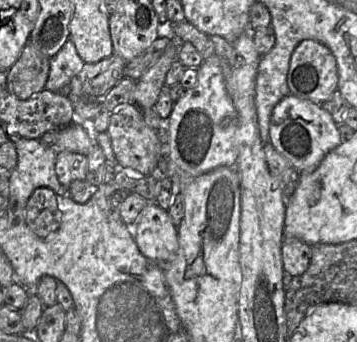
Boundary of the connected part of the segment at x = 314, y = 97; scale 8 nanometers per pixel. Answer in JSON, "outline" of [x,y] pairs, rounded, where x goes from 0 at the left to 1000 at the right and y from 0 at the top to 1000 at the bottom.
{"outline":[[[857,114],[821,149],[804,216],[810,275],[885,304],[916,295],[947,257],[941,170],[908,129]]]}

